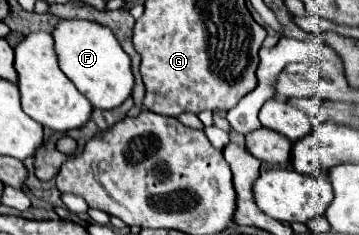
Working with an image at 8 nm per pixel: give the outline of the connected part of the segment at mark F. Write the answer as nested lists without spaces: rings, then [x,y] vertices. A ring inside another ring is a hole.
[[[80,18],[60,20],[54,26],[52,38],[60,70],[94,104],[94,108],[116,108],[132,94],[134,76],[130,70],[130,56],[122,50],[108,26]]]

